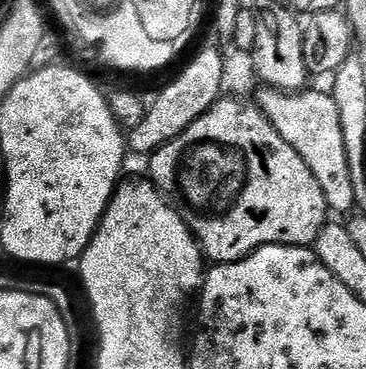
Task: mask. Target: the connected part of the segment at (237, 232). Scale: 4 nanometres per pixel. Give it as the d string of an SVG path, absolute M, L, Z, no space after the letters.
M219 97L217 102L205 114L195 119L181 135L175 136L165 146L155 151L148 159L148 162L150 174L148 174L148 177L153 185L164 196L165 201L173 209L179 211L181 219L189 225L189 233L201 245L202 255L213 264L237 262L240 258L246 258L247 255L253 253L261 246L312 247L313 241L319 236L319 232L325 227L325 223L331 214L323 188L319 188L319 180L315 180L315 176L311 176L311 168L307 168L307 164L303 164L303 156L299 156L299 152L295 152L295 148L291 148L291 144L287 144L287 140L283 140L283 136L279 136L279 132L275 132L275 128L269 118L262 113L258 106L252 101L242 100L240 97Z

